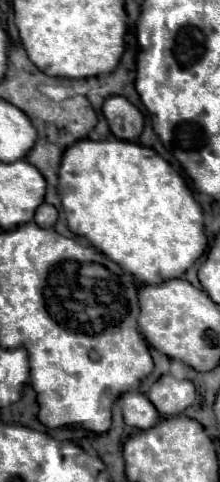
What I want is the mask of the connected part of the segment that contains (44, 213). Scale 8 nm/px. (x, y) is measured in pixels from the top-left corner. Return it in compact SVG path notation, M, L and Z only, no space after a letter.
M49 203L39 205L39 209L35 211L35 223L43 229L51 229L55 225L55 221L57 221L57 209Z

